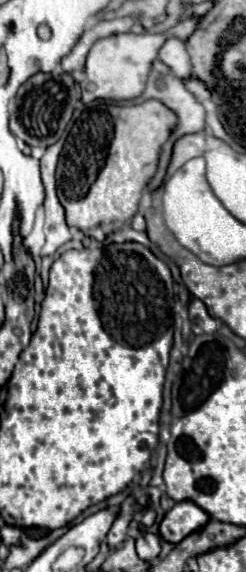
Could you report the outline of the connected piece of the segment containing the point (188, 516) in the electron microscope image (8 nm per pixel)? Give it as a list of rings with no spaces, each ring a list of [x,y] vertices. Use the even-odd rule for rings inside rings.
[[[180,501],[162,519],[160,535],[164,541],[176,545],[184,537],[188,537],[188,533],[204,529],[206,523],[208,523],[208,513],[204,513],[204,509],[200,509],[192,501]]]

